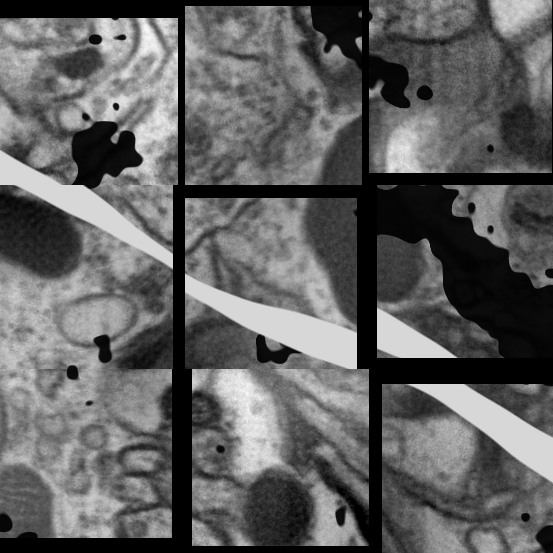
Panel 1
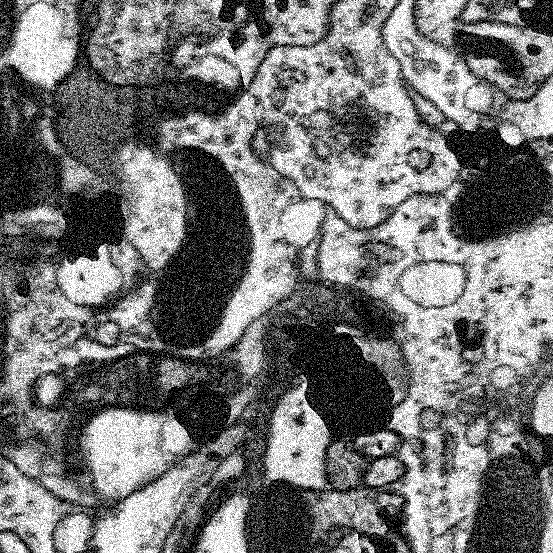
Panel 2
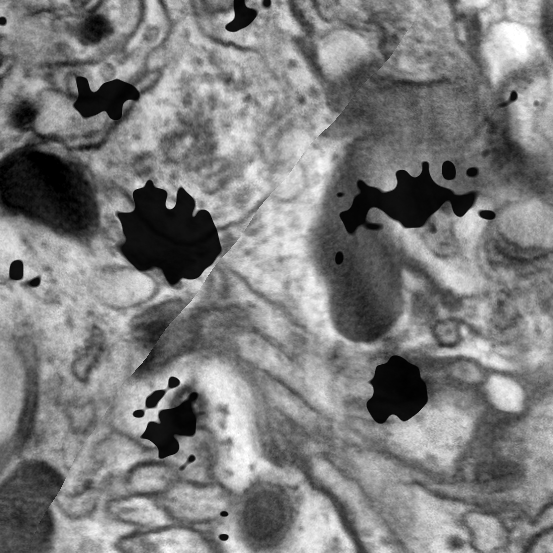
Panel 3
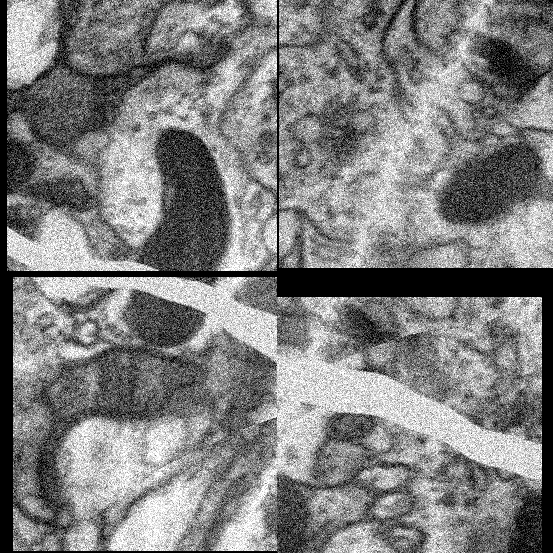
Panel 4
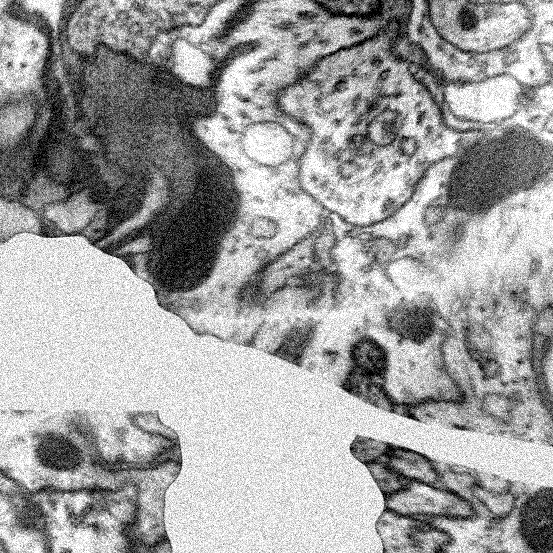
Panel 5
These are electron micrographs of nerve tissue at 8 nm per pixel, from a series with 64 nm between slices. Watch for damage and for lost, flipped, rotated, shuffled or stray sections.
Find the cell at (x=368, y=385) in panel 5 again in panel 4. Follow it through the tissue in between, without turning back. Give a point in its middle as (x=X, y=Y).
(x=338, y=460)

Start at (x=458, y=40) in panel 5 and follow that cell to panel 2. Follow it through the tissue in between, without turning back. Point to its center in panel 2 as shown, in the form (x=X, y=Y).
(x=517, y=58)

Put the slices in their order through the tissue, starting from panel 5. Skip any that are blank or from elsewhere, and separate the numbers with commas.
5, 3, 1, 2, 4

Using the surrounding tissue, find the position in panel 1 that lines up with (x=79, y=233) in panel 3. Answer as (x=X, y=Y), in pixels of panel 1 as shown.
(x=58, y=268)

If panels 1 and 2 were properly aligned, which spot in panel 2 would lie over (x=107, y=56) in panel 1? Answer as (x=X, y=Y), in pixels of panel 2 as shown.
(x=444, y=37)

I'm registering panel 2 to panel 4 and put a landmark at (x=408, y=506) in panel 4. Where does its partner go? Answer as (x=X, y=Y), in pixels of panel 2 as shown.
(x=393, y=473)

